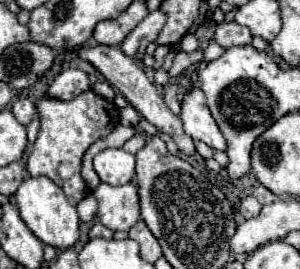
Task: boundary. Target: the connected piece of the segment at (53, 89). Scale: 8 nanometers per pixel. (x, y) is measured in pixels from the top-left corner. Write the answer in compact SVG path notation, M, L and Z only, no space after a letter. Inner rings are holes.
M62 70L54 82L50 84L48 88L48 96L52 98L58 98L58 100L72 100L76 98L78 94L86 92L90 88L90 80L88 80L88 74L82 72L82 70Z

